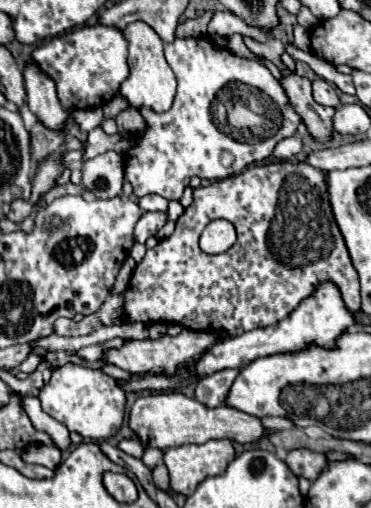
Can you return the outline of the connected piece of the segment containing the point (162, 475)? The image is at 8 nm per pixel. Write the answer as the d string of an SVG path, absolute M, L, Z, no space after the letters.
M164 464L156 466L156 470L152 470L152 476L154 476L154 484L160 490L164 490L164 492L170 490L170 480L168 480L168 472L166 472L166 466Z

